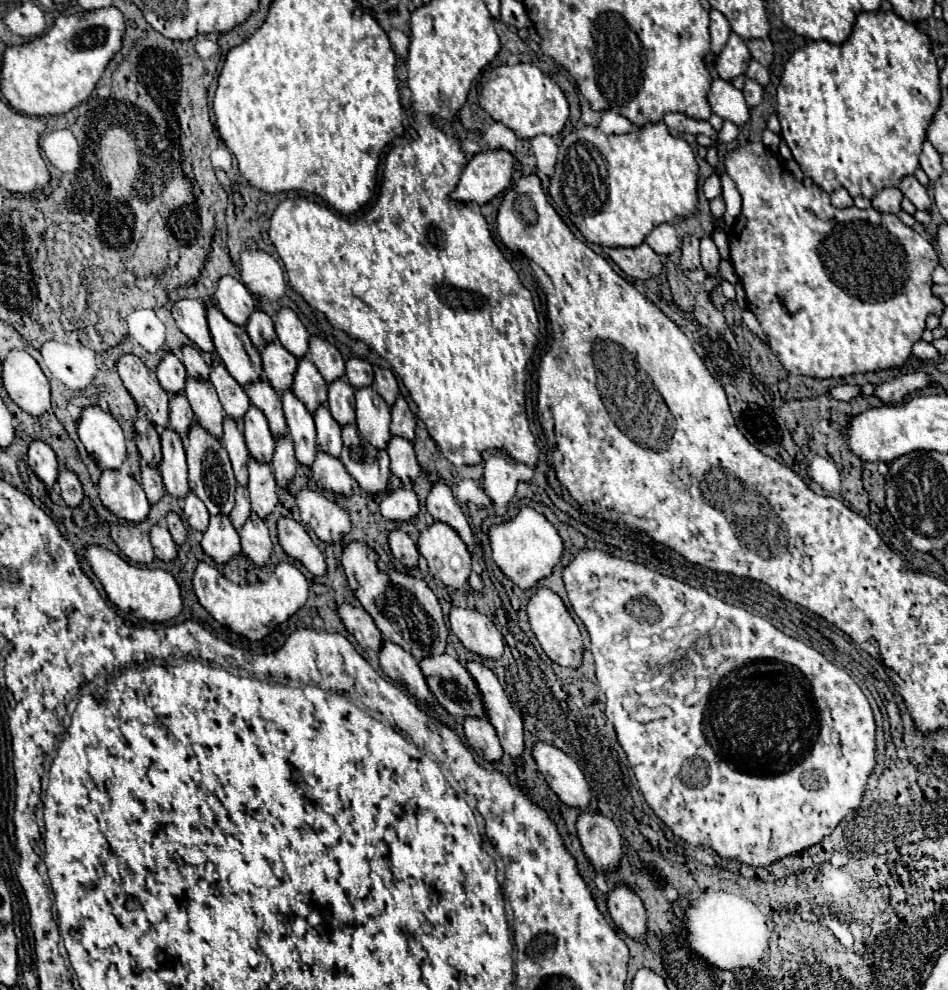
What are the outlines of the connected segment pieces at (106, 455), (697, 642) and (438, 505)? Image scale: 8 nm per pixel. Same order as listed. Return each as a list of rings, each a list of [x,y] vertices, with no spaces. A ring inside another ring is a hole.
[[[99,404],[85,406],[77,422],[77,434],[101,470],[121,468],[125,460],[125,436],[111,412],[101,410]]]
[[[579,550],[563,568],[563,582],[575,614],[589,632],[597,680],[607,696],[607,716],[635,772],[639,790],[673,834],[689,844],[709,846],[723,858],[741,860],[749,866],[767,866],[777,858],[817,844],[861,804],[867,776],[875,766],[875,720],[865,694],[845,670],[743,608],[659,574],[645,564],[629,562],[601,550]],[[757,660],[779,660],[797,666],[811,682],[819,708],[819,736],[803,762],[787,772],[739,772],[739,764],[735,764],[725,746],[725,708],[761,672],[755,666],[763,662]],[[657,708],[661,708],[661,714],[647,714]]]
[[[435,482],[429,490],[427,496],[427,512],[433,516],[433,520],[437,522],[445,522],[451,528],[455,528],[459,532],[459,536],[463,538],[463,542],[469,546],[469,550],[473,552],[473,534],[469,528],[469,522],[461,510],[461,506],[457,504],[451,488],[445,482]]]

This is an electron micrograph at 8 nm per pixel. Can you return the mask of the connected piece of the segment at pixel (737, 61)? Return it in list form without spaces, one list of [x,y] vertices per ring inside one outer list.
[[[731,34],[729,42],[725,44],[721,56],[717,58],[717,72],[723,80],[733,80],[747,72],[747,66],[751,62],[751,54],[747,50],[747,44],[737,34]]]

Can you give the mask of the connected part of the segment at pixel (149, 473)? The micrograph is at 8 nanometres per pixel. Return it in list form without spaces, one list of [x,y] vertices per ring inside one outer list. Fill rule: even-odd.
[[[141,460],[141,476],[143,476],[141,486],[143,486],[143,490],[145,490],[147,498],[149,498],[149,502],[151,502],[151,504],[157,502],[157,500],[165,494],[163,478],[161,478],[159,470],[153,468],[153,466],[149,466],[145,460]]]

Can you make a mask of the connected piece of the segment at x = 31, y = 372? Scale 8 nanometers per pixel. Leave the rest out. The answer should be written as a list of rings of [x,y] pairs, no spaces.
[[[11,350],[3,360],[1,378],[11,400],[31,416],[51,410],[49,380],[27,352]]]

